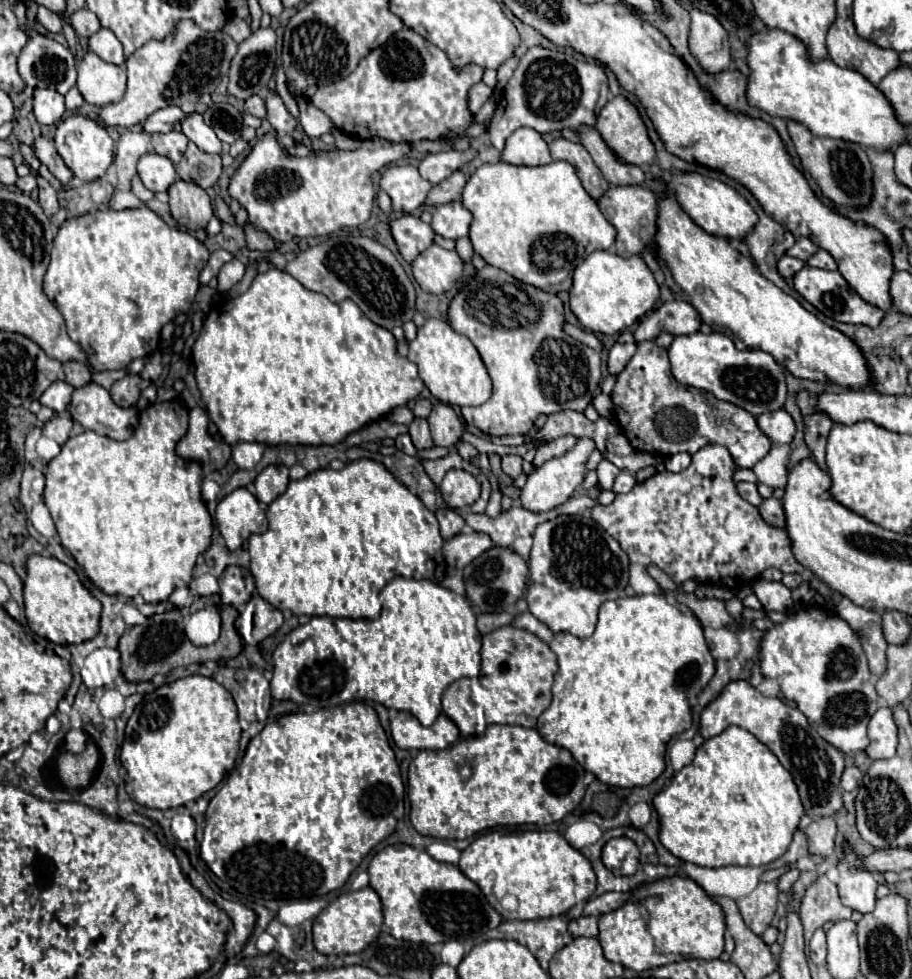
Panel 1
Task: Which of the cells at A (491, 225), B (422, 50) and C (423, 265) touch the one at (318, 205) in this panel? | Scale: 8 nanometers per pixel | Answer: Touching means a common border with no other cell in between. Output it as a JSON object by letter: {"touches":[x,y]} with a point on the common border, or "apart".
{"A":"apart","B":{"touches":[386,140]},"C":"apart"}

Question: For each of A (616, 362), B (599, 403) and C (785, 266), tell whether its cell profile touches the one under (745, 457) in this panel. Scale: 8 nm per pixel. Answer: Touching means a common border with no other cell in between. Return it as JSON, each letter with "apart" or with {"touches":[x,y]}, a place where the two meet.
{"A":{"touches":[629,360]},"B":{"touches":[612,404]},"C":"apart"}

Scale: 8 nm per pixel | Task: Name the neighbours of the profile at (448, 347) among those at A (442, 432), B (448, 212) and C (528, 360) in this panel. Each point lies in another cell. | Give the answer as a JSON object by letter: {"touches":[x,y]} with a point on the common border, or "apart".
{"A":{"touches":[448,404]},"B":"apart","C":{"touches":[482,362]}}

